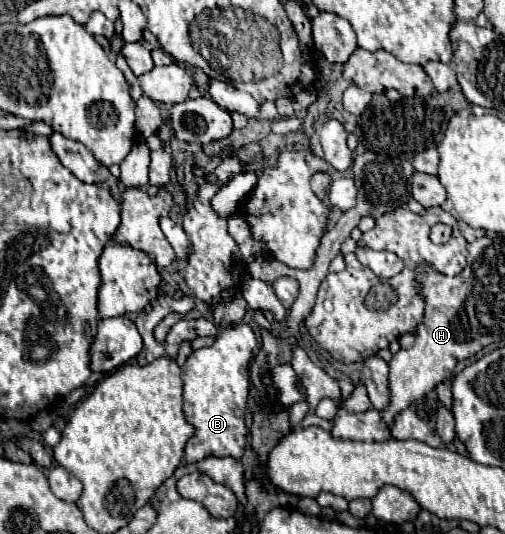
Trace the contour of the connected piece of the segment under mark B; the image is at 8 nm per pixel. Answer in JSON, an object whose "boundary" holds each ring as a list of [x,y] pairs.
{"boundary":[[[246,324],[226,328],[212,346],[194,350],[182,366],[182,394],[184,412],[196,434],[186,444],[186,462],[194,464],[208,456],[230,456],[240,460],[247,444],[248,428],[245,424],[246,398],[248,398],[248,362],[256,336]]]}

